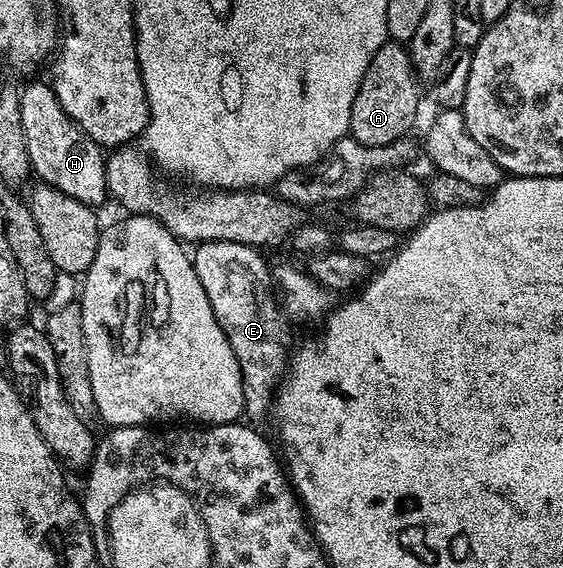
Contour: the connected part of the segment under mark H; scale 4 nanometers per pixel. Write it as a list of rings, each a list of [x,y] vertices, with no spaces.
[[[51,82],[32,83],[20,91],[22,101],[22,133],[26,133],[26,149],[30,153],[35,178],[54,189],[74,197],[93,209],[109,198],[106,185],[105,152],[69,117],[58,101]]]

